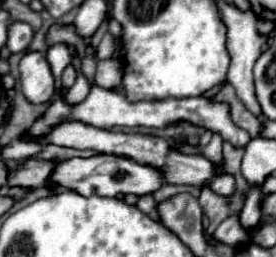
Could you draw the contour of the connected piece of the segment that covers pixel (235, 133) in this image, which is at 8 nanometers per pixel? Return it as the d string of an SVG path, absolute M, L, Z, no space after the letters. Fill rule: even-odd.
M100 88L100 106L70 106L66 104L64 98L56 98L50 102L46 112L22 132L20 140L24 142L34 142L38 134L46 134L54 122L86 122L88 126L110 130L112 126L152 126L152 128L162 128L168 124L174 124L178 120L188 120L196 126L204 126L212 132L222 134L226 142L230 142L234 148L244 148L250 142L250 134L238 126L232 124L228 116L228 106L226 104L216 104L210 102L208 98L164 98L164 100L142 100L142 102L130 102L124 94L118 94L116 90ZM26 134L34 134L34 138L26 138Z

